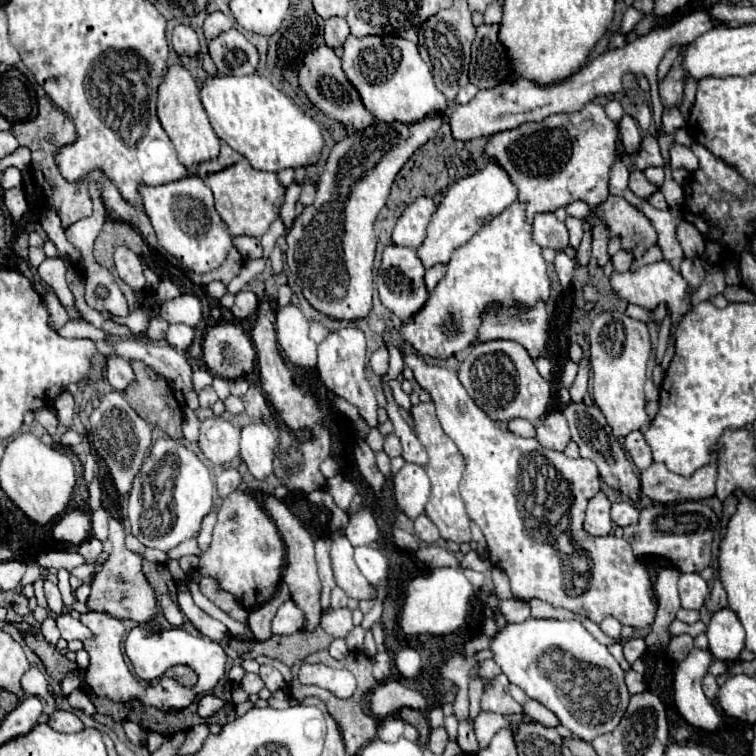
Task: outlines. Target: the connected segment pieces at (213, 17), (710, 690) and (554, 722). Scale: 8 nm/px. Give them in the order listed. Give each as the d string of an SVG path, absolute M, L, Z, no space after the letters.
M210 12L206 16L206 22L204 22L204 36L206 38L214 38L214 36L220 36L224 32L228 32L230 28L234 28L234 20L224 16L222 12Z
M706 674L704 678L702 678L702 688L704 688L704 694L712 700L712 698L716 698L716 694L718 694L718 684L716 684L716 676L714 674Z
M530 700L530 702L524 706L524 712L526 712L532 720L536 720L536 722L540 722L540 724L544 724L544 726L550 726L550 728L560 726L560 720L556 718L556 714L550 712L546 706L542 706L542 704L536 702L536 700Z

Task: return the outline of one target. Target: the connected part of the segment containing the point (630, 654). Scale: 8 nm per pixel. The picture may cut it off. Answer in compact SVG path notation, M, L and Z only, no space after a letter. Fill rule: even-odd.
M632 638L632 640L624 642L624 656L630 664L634 664L644 654L644 650L646 650L646 644L642 638Z

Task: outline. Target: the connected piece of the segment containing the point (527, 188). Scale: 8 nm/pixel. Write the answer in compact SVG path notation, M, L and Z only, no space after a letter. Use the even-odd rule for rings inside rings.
M586 104L582 110L578 112L570 112L570 114L552 114L546 120L542 120L540 124L536 122L526 122L514 130L508 132L500 132L496 136L492 136L492 140L486 146L486 154L492 156L494 160L498 160L498 164L502 164L502 168L506 168L506 172L510 172L510 178L514 180L516 188L518 188L518 200L522 200L526 204L526 216L532 222L534 212L554 212L560 206L568 206L574 200L582 200L588 206L600 204L602 200L606 200L608 196L608 180L610 180L610 168L614 166L614 162L620 158L624 160L624 164L628 168L636 168L636 170L646 170L650 166L664 166L664 158L660 152L660 144L656 136L644 136L642 144L636 152L628 154L624 144L620 142L618 136L618 128L616 122L612 122L604 108L600 104Z

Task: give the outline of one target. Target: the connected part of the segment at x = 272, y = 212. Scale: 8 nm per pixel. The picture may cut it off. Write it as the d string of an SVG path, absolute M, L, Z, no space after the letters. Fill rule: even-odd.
M242 158L240 162L220 170L220 172L208 174L206 178L202 178L202 182L212 190L216 212L220 214L226 230L232 236L260 238L268 230L270 222L280 214L280 208L284 202L284 192L286 192L278 184L276 174L254 170L246 158Z

